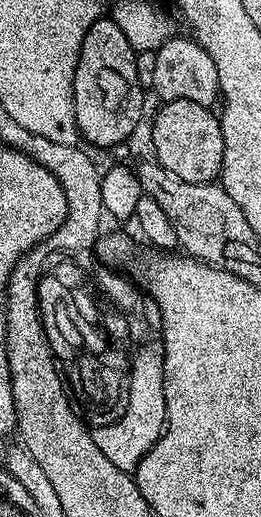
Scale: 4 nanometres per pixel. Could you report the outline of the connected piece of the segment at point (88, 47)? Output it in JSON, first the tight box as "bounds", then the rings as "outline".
{"bounds":[73,17,146,149],"outline":[[[99,17],[86,31],[73,81],[73,102],[81,138],[100,149],[122,144],[135,131],[144,113],[146,97],[138,83],[137,50],[126,39],[123,24],[109,17]]]}

